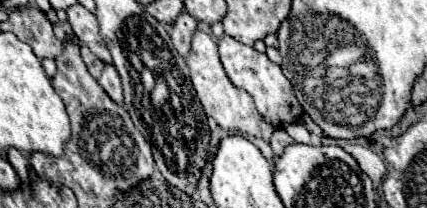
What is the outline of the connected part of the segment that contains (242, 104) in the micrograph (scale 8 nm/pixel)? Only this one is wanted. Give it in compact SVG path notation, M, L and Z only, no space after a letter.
M197 31L193 35L193 43L191 43L191 51L187 55L187 67L191 71L191 83L197 91L197 97L207 113L207 117L213 117L217 121L219 127L229 129L233 133L241 133L241 135L253 135L253 137L261 137L261 115L257 113L253 99L247 91L237 89L229 77L223 71L223 65L219 61L219 53L217 53L217 39Z

